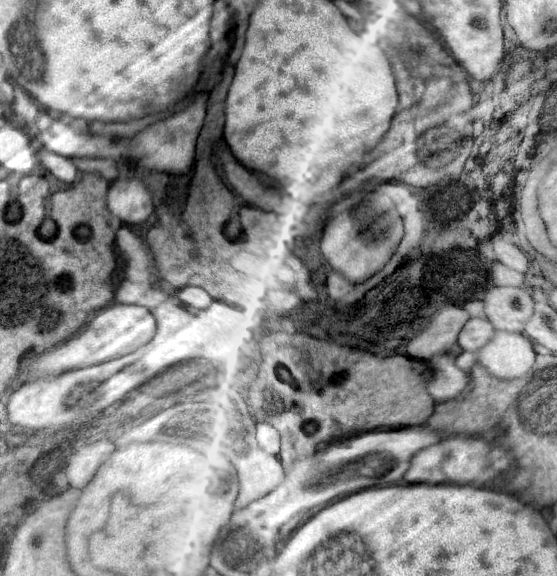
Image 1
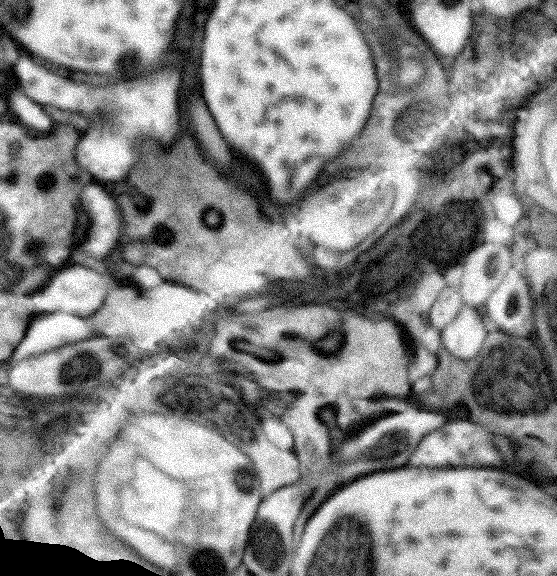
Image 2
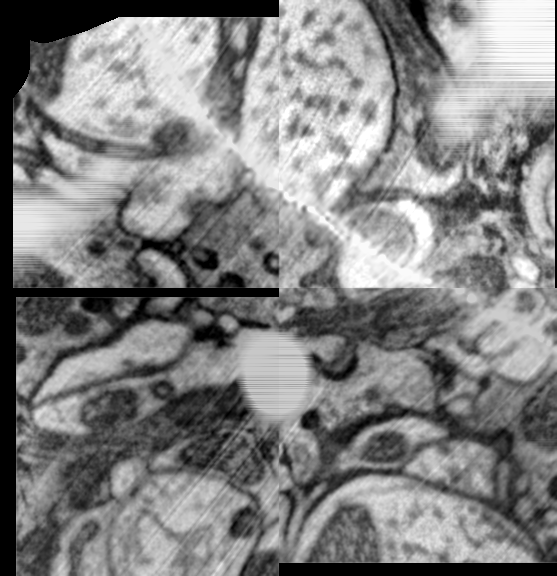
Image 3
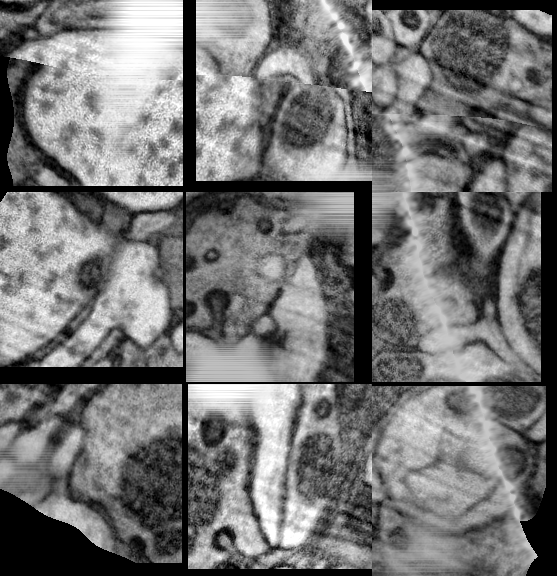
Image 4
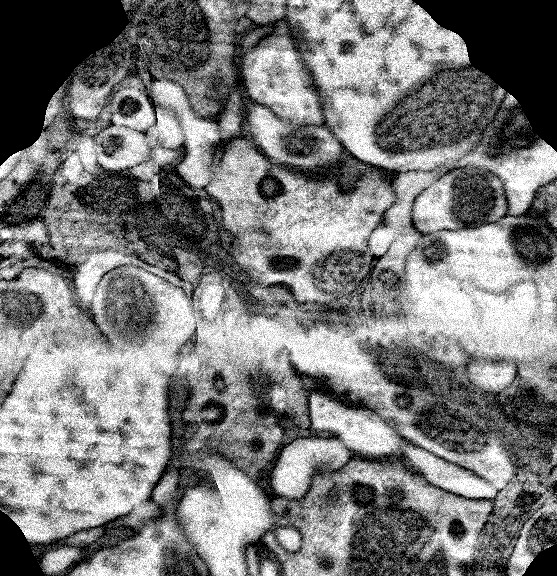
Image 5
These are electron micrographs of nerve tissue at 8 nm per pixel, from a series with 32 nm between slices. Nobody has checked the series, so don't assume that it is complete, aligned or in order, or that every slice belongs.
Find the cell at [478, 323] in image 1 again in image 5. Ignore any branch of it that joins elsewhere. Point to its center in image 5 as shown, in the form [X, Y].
[165, 128]

